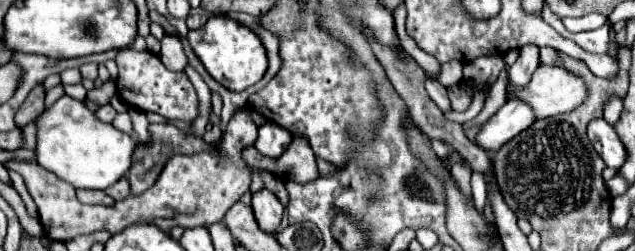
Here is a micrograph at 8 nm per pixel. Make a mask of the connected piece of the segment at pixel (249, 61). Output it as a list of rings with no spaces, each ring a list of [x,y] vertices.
[[[211,17],[201,29],[189,31],[187,41],[199,61],[205,65],[207,73],[229,91],[245,91],[247,87],[255,85],[267,71],[267,55],[259,37],[229,17]]]

